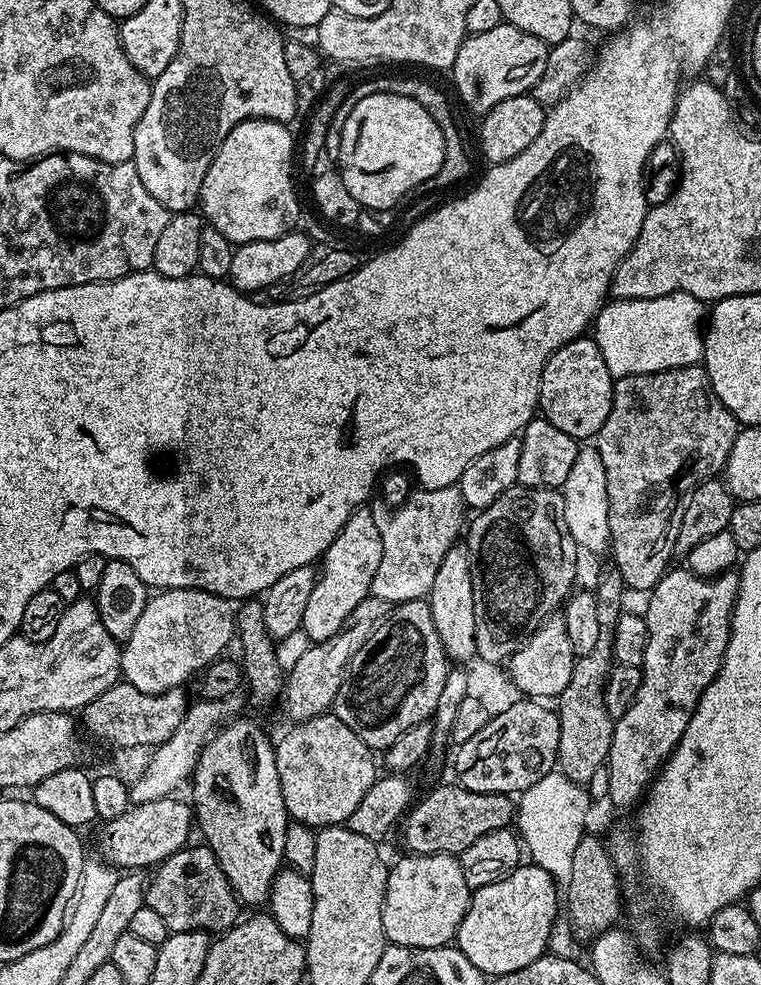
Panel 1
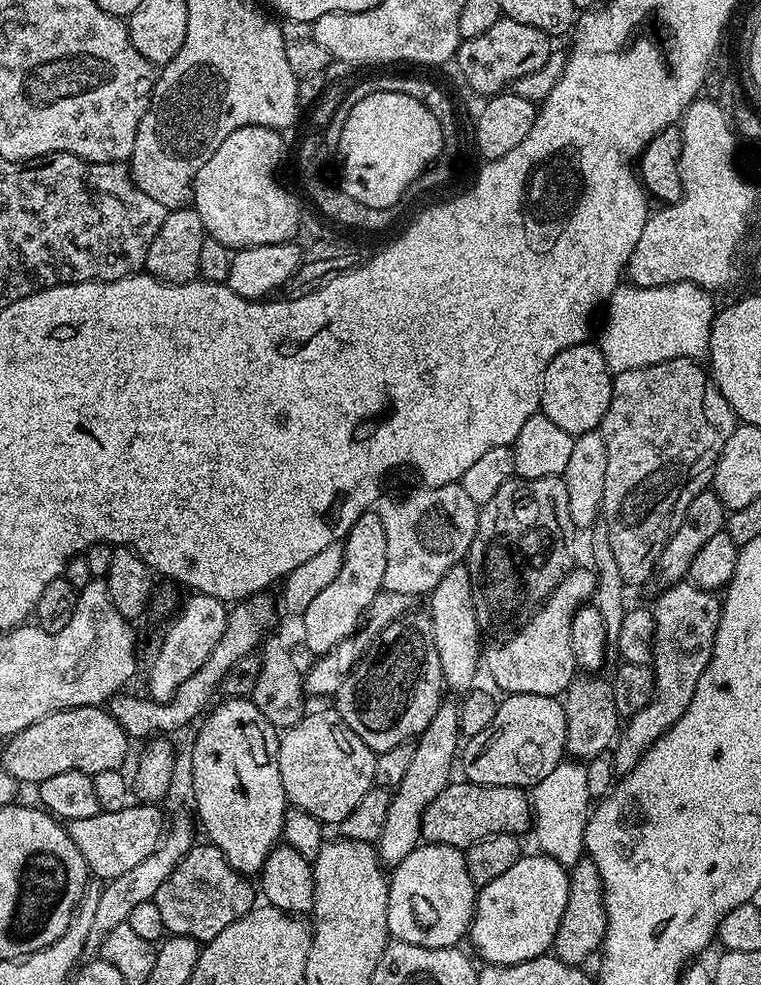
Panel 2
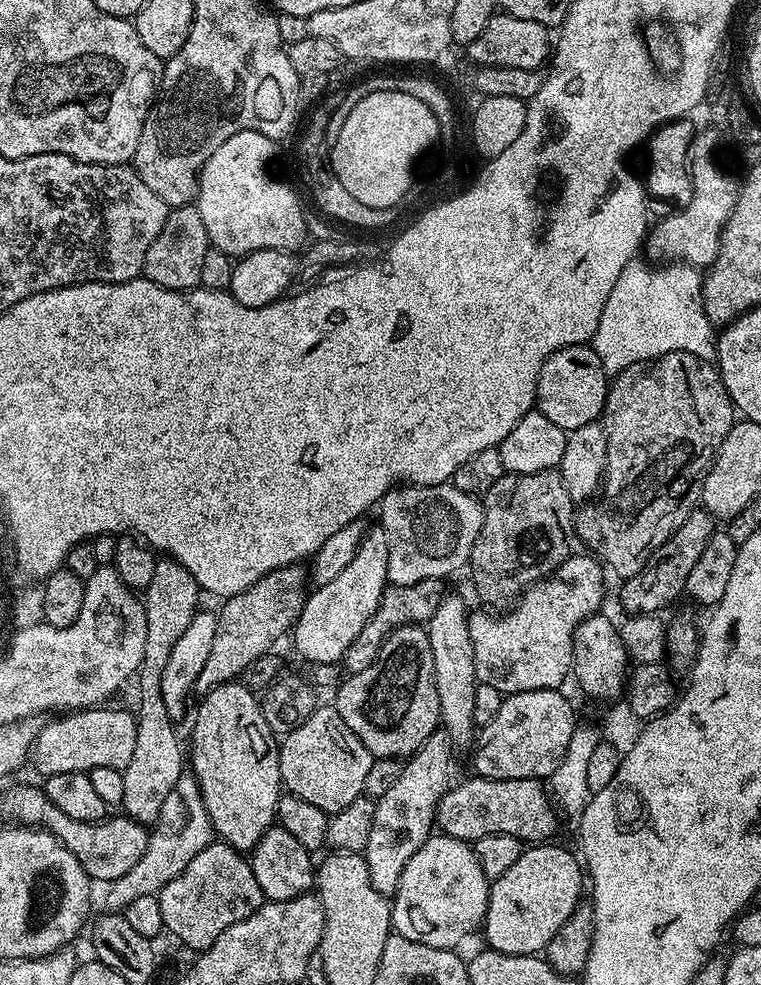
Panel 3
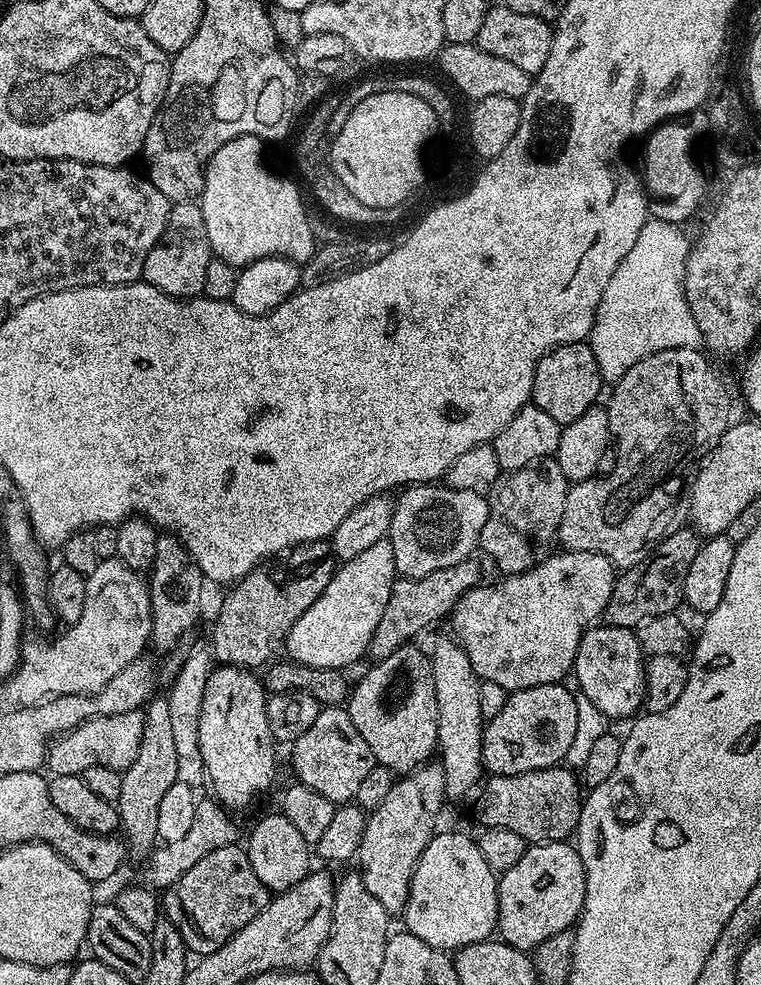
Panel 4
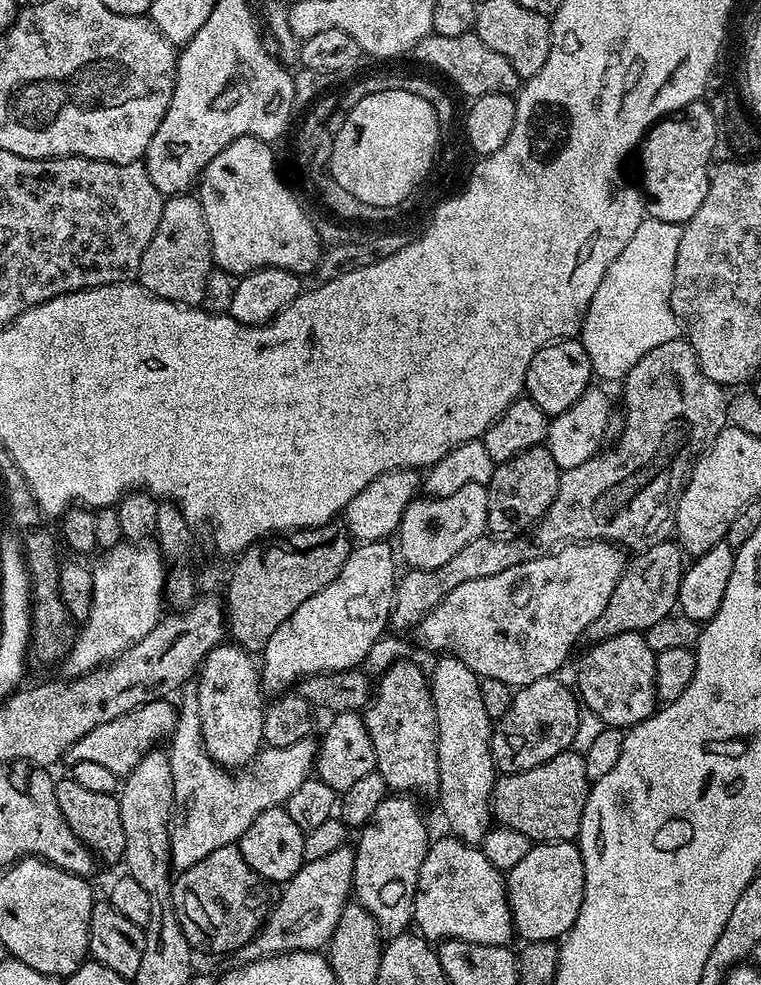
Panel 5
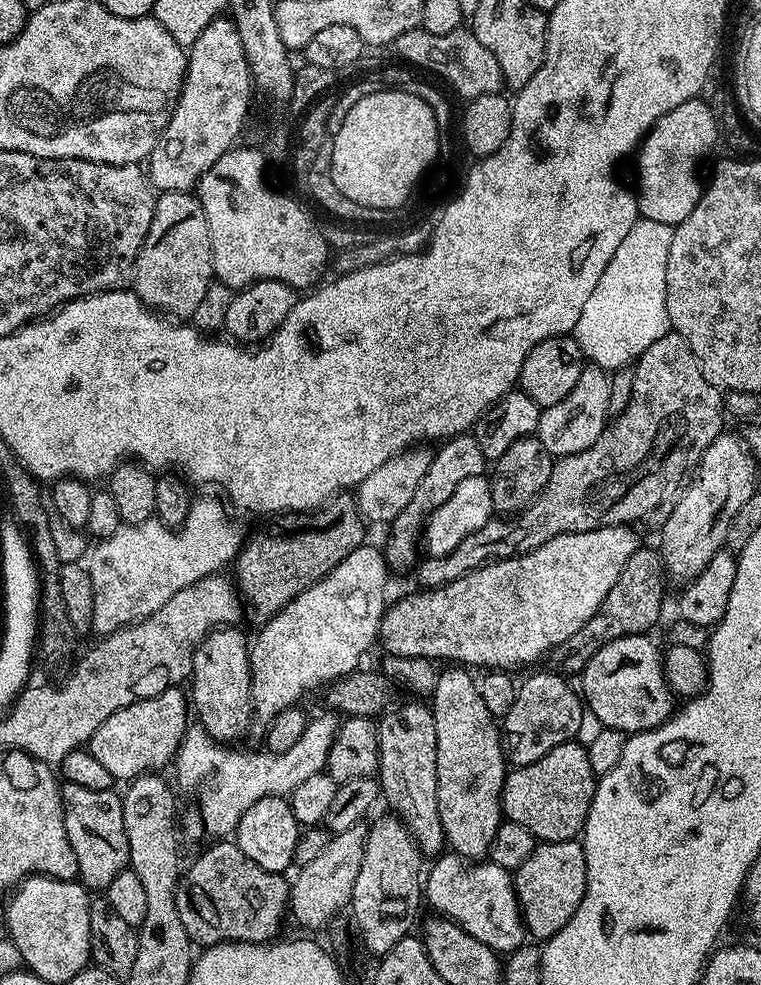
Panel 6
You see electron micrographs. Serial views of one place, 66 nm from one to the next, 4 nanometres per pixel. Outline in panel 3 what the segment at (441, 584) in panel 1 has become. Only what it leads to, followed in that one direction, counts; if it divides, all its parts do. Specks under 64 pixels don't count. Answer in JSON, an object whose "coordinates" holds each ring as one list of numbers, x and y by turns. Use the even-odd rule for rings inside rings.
{"coordinates":[[445,595,438,610,434,610,432,617,426,621,428,641,434,654,434,682,438,686,440,699,440,723,443,732,456,746,471,745,478,728,474,718,474,696,478,681,474,646,470,642,469,615,470,608,464,605,462,597]]}

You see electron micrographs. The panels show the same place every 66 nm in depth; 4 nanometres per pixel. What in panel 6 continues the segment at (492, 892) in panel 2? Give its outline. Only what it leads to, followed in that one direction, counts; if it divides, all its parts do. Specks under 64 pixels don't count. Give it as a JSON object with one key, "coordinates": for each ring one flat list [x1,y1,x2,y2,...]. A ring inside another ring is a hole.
{"coordinates":[[579,839,537,843,534,854,530,854,530,858,526,858,526,862,522,862,522,866,516,869,514,883,527,935,537,936,532,938,543,942,549,936,558,934,558,930,562,930,562,926,566,926,566,922,574,918,586,890,586,854,583,843]]}

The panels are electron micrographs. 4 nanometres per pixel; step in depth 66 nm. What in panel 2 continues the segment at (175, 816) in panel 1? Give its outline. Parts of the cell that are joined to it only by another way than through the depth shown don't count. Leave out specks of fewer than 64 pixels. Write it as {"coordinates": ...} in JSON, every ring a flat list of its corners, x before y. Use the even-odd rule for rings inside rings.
{"coordinates":[[136,802,122,810,101,811,94,814,94,818,67,821,66,827,89,873,100,882,107,882,126,874,126,870,134,870,138,862,146,862,146,858,154,854,166,831,166,816,164,820,163,810,155,803]]}

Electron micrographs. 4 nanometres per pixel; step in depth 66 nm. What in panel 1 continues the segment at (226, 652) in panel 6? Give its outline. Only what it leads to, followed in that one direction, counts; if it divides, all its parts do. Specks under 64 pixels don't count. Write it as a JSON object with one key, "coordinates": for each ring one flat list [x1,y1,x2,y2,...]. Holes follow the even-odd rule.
{"coordinates":[[236,718,224,724,201,750,196,770,190,777,191,803,194,805,198,832,204,835,203,843,212,851,214,858,218,858,218,866,222,866,222,874,226,874,228,885,232,887,236,899,244,906,263,905,268,899,268,891,276,873,284,864,286,830,290,817,282,802,282,786,278,782,273,741,268,741,267,734,254,721,242,719]]}

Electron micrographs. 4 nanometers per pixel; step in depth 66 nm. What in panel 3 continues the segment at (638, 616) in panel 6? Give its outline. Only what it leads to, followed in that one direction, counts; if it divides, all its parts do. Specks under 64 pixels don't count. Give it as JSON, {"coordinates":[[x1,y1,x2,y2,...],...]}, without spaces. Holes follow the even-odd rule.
{"coordinates":[[702,506,692,509,692,513,678,526,678,530,670,540,652,553,652,559,638,574,627,577,620,588,620,604,625,608,625,613,650,615,652,613,663,613,663,608,668,608,679,596,685,595,684,587,686,578,690,578,690,570,694,562,698,562,698,554,706,542,718,531,718,521,715,516,708,513]]}

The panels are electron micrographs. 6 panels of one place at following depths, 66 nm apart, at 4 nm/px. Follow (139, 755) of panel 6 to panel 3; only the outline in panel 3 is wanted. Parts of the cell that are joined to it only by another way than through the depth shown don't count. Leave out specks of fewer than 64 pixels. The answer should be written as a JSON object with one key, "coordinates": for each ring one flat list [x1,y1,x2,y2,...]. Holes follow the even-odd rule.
{"coordinates":[[93,706,90,708,85,708,83,710,72,710,67,714,57,715,55,718,57,720,52,720,43,725,39,734,36,735,36,741,34,742,34,746,32,747,32,754,30,757,31,767,36,767,38,771,41,772,41,777,47,778,49,776,53,776,54,774,70,774,71,772,89,772,90,770,94,770,98,766,110,766,111,768,119,768,121,770,124,769,125,766,130,762,130,757,134,755,134,738,136,737,136,717,130,711,123,712,120,708,108,708,112,706]]}

